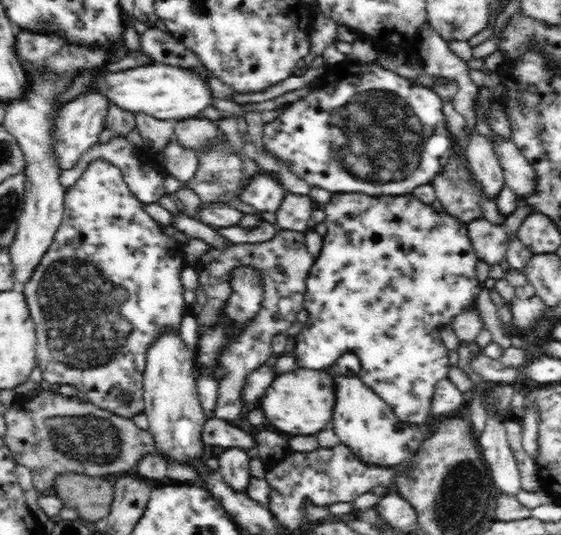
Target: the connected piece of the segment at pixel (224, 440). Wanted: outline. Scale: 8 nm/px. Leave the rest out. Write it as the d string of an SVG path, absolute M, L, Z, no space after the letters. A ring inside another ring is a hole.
M208 418L203 425L201 440L205 446L218 446L225 449L240 447L245 451L254 447L254 439L244 430L223 419Z

